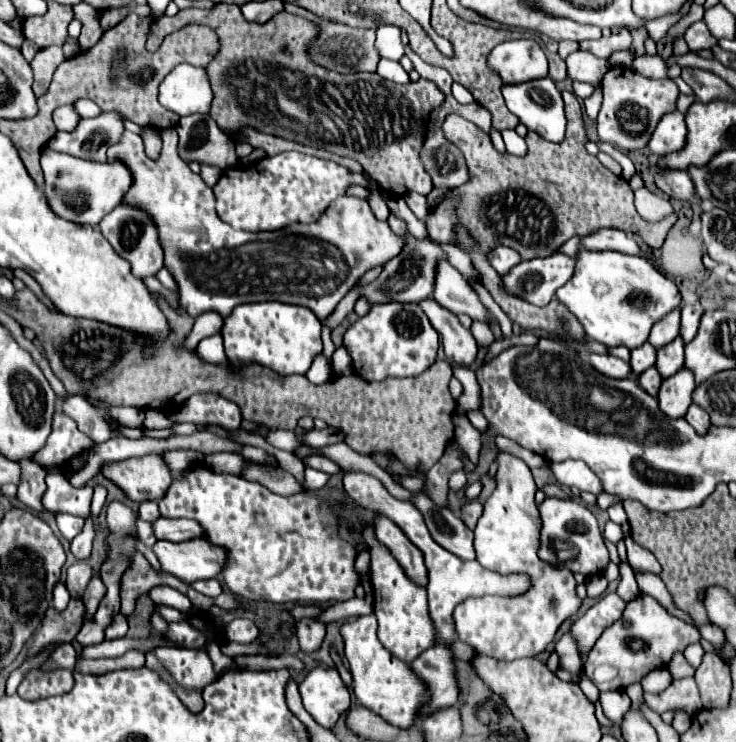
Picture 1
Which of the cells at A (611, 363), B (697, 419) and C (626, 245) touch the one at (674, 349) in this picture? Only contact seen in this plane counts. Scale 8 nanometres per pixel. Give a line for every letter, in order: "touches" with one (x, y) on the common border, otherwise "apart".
A: apart
B: apart
C: apart

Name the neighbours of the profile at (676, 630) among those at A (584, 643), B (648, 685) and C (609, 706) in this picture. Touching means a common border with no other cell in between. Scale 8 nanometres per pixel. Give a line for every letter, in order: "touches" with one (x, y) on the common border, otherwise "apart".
A: touches (605, 629)
B: touches (651, 671)
C: touches (612, 689)

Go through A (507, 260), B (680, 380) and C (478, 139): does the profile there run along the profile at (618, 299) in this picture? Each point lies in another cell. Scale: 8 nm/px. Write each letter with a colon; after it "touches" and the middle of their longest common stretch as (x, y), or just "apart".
A: apart
B: apart
C: touches (577, 320)

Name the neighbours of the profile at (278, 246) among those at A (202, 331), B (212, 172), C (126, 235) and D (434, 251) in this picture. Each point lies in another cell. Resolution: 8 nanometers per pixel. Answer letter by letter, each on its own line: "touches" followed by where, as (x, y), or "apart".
A: touches (211, 310)
B: touches (204, 181)
C: touches (155, 227)
D: touches (403, 245)

